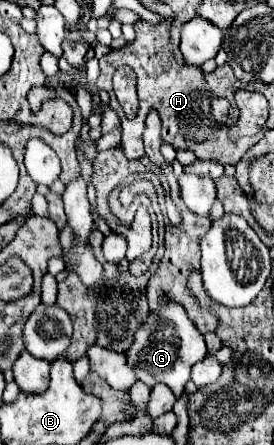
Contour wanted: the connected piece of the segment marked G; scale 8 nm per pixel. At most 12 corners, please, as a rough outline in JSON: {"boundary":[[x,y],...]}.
{"boundary":[[162,297],[126,361],[140,379],[184,393],[206,357],[184,307]]}

